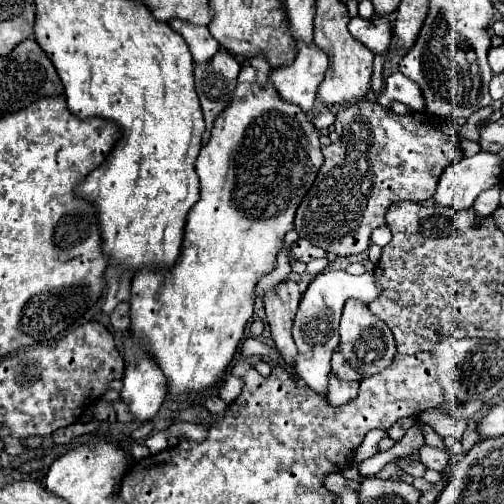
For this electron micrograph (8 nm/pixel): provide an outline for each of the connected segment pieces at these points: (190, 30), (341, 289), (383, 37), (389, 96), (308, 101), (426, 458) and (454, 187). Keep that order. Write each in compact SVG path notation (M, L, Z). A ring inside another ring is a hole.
M171 21L169 27L173 31L177 31L185 43L189 45L191 53L193 53L193 61L195 65L203 65L209 63L215 53L219 51L219 43L211 37L207 27L197 27L197 25L187 25L185 21Z
M325 271L311 281L309 289L305 291L301 299L301 305L293 323L293 337L299 349L299 361L295 363L295 371L317 395L327 397L329 393L327 391L327 381L329 381L329 371L331 371L329 351L333 351L339 343L337 327L339 327L345 301L355 297L357 301L371 303L381 293L383 293L383 287L379 285L373 271L367 271L363 275L349 275L347 271Z
M355 17L349 23L349 33L363 43L367 49L371 49L371 53L379 55L385 53L389 43L391 43L391 29L389 29L389 21L385 17L373 17L369 21Z
M391 73L385 79L385 89L379 93L377 101L389 109L393 101L399 101L415 111L423 111L423 97L419 97L419 89L415 89L413 81L407 81L401 73Z
M297 45L297 57L287 69L271 71L269 79L279 97L299 105L303 113L311 111L319 85L327 71L327 57L315 45Z
M425 445L425 447L419 449L419 455L421 455L421 463L427 469L435 469L439 473L443 473L443 469L449 463L449 451L447 449L437 449L437 447Z
M485 151L451 163L437 183L437 191L433 195L435 205L449 205L455 209L473 207L479 193L501 181L501 169L501 159Z

